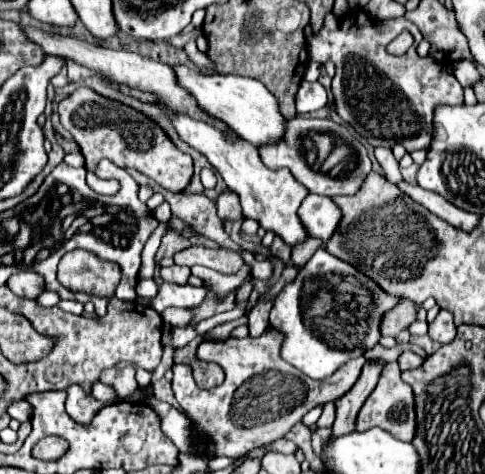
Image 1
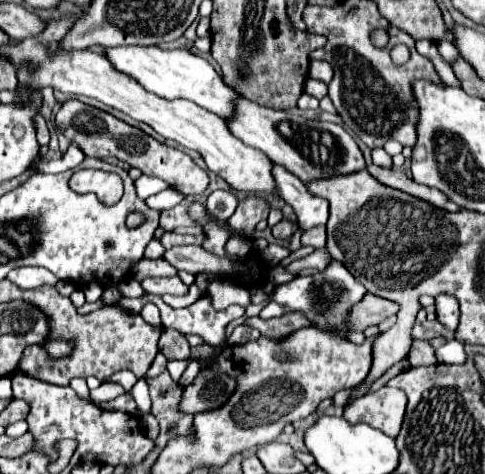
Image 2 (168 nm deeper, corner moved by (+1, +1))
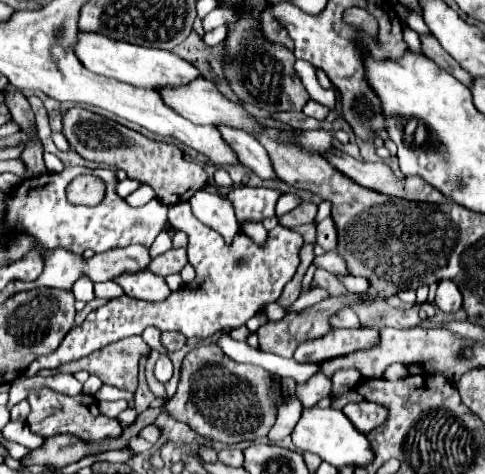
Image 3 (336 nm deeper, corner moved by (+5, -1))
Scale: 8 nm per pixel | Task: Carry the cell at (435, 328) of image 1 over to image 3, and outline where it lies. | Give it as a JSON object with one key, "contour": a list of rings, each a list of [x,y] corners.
{"contour":[[[450,279],[440,281],[436,291],[436,305],[444,313],[456,313],[462,307],[462,293]]]}

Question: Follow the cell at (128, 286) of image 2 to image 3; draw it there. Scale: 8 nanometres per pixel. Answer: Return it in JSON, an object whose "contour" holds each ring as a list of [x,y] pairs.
{"contour":[[[106,281],[106,283],[96,283],[94,285],[94,295],[102,297],[102,299],[116,299],[116,297],[124,295],[124,291],[116,283]]]}

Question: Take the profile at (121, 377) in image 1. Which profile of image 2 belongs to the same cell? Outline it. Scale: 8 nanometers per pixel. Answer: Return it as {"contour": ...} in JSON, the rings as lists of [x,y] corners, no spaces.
{"contour":[[[104,381],[98,389],[90,391],[90,399],[96,401],[96,403],[102,403],[102,401],[112,401],[112,399],[116,399],[122,393],[124,393],[122,385],[114,383],[114,381]]]}

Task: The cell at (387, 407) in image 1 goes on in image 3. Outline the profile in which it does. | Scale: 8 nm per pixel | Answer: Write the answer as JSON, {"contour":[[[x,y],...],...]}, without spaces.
{"contour":[[[360,401],[360,403],[348,403],[344,409],[344,415],[352,421],[352,425],[358,429],[358,431],[372,431],[376,429],[380,423],[386,421],[388,417],[388,411],[376,403],[370,403],[370,401]]]}

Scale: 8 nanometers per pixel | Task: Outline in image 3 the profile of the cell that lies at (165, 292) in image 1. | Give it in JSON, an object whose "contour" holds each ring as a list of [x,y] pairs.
{"contour":[[[152,271],[124,273],[124,275],[118,275],[114,283],[118,283],[126,295],[144,299],[144,301],[162,301],[170,293],[164,277],[158,277]]]}

